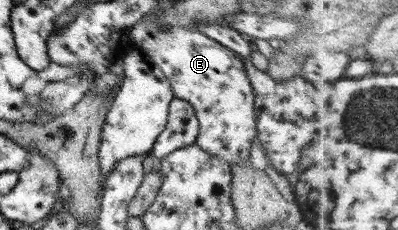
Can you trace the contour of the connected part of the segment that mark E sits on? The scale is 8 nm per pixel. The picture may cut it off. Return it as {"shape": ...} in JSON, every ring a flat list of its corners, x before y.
{"shape":[[145,17,135,22,128,32,134,47,138,47,148,56,151,63,154,63,155,70,164,75,170,84,173,97,183,99,192,106,199,125,198,136,196,136,194,144,202,151,222,159,229,167,244,164,249,157,250,145,257,133,254,127,254,96,240,56,195,29,169,28,162,30,155,25,155,21,146,20]]}

